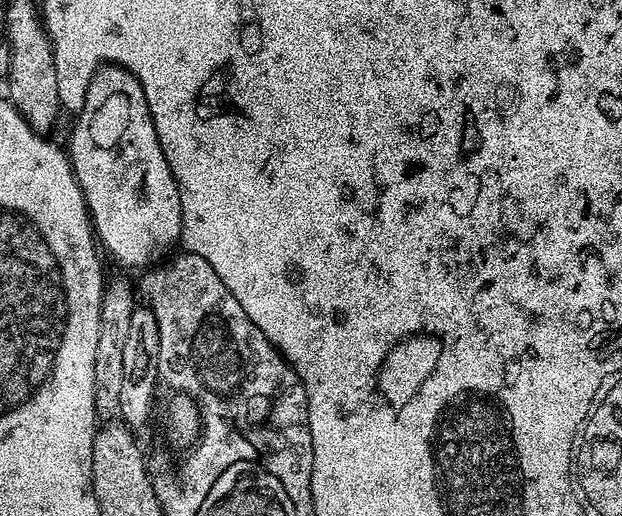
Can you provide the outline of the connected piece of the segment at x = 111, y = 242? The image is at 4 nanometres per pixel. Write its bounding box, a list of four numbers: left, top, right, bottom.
[66,66,182,270]

